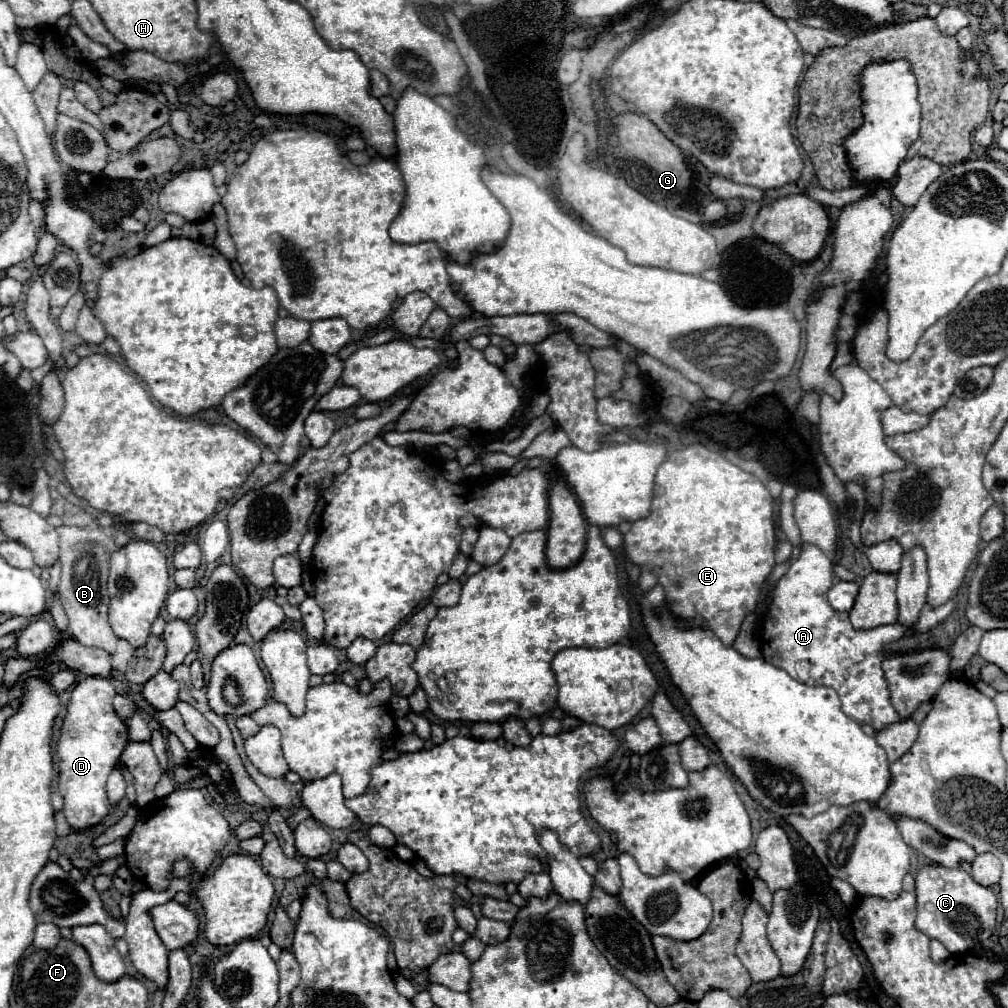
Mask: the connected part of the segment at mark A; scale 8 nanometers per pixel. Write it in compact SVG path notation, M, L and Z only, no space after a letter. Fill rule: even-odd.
M785 484L781 492L781 528L793 546L803 546L803 552L775 586L773 602L767 610L761 634L763 658L787 670L795 680L799 678L805 684L823 684L833 688L839 694L847 716L857 724L871 724L875 730L883 730L901 720L889 700L889 686L881 668L885 658L883 648L889 642L899 640L905 628L901 624L891 624L873 630L855 630L847 612L831 608L827 592L833 584L833 564L825 552L819 552L819 548L801 540L799 528L793 520L795 496L797 488ZM801 668L803 674L799 672Z

